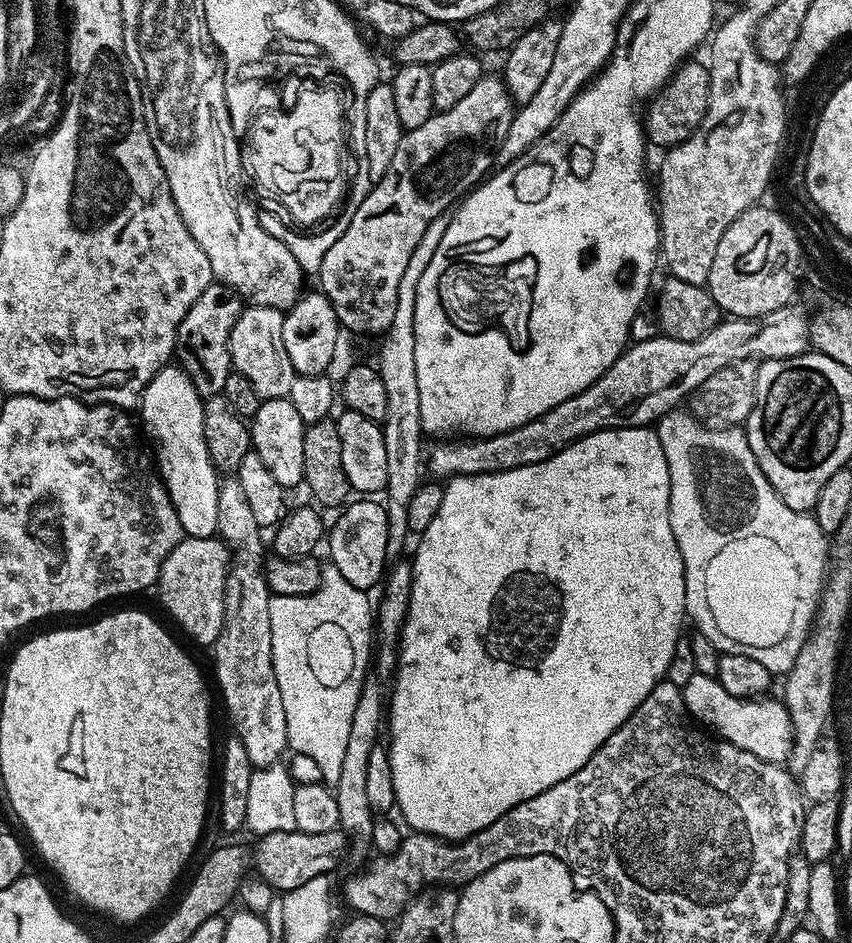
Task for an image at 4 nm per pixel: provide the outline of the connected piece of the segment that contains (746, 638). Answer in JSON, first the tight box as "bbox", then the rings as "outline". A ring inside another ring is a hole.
{"bbox":[655,410,830,676],"outline":[[[673,410],[663,416],[655,425],[655,430],[658,434],[658,442],[662,442],[662,454],[666,454],[666,466],[670,466],[670,530],[674,530],[674,542],[678,542],[678,550],[682,554],[684,563],[687,619],[691,624],[693,622],[692,626],[695,631],[708,637],[711,644],[722,654],[744,654],[748,658],[757,660],[774,676],[785,675],[792,668],[798,656],[798,650],[805,644],[805,638],[808,636],[820,601],[820,593],[823,591],[830,558],[830,540],[827,533],[822,531],[811,513],[791,510],[776,496],[776,491],[772,489],[754,458],[754,450],[750,450],[748,433],[743,427],[709,426],[691,411]]]}

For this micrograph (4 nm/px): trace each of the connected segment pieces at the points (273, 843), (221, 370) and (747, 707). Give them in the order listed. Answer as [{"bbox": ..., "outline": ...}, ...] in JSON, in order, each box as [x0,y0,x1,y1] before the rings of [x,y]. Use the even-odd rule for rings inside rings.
[{"bbox":[256,831,344,894],"outline":[[[343,831],[326,834],[306,834],[305,832],[266,833],[256,840],[256,868],[258,873],[277,893],[283,894],[310,882],[310,878],[328,876],[336,868],[336,863],[344,856]]]},{"bbox":[174,282,241,397],"outline":[[[213,282],[209,288],[202,290],[202,298],[198,298],[198,302],[194,302],[194,306],[190,306],[190,314],[186,314],[186,318],[182,318],[182,322],[178,326],[174,353],[175,363],[184,369],[190,382],[194,382],[194,390],[198,390],[198,394],[202,397],[221,395],[226,386],[226,378],[230,378],[230,374],[234,371],[230,358],[230,330],[234,330],[234,322],[239,318],[241,311],[241,297],[226,285]]]},{"bbox":[682,674,792,765],"outline":[[[695,674],[689,676],[688,681],[683,681],[682,691],[684,705],[688,707],[688,715],[693,721],[699,722],[705,729],[713,728],[713,730],[708,730],[715,733],[719,739],[728,740],[734,746],[771,764],[783,765],[792,755],[790,714],[779,699],[735,696],[728,693],[716,681],[715,676],[697,676]]]}]

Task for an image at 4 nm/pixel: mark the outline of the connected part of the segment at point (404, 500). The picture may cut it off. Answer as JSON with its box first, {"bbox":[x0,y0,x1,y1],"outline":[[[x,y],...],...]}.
{"bbox":[378,215,447,562],"outline":[[[447,215],[434,218],[430,226],[426,226],[426,234],[422,234],[422,242],[414,246],[414,254],[410,254],[410,262],[402,273],[402,282],[398,282],[398,306],[394,306],[394,322],[390,322],[388,331],[383,333],[380,344],[380,364],[378,371],[382,378],[382,386],[386,389],[386,418],[382,422],[386,438],[386,507],[388,509],[388,558],[396,562],[401,559],[400,551],[404,543],[410,539],[408,531],[408,507],[410,498],[422,483],[422,461],[426,456],[424,439],[426,433],[422,426],[422,406],[418,406],[418,369],[414,366],[414,302],[418,298],[418,282],[422,278],[422,270],[430,266],[430,258],[434,258],[434,250],[438,250],[438,242],[442,242],[442,234],[446,234]]]}

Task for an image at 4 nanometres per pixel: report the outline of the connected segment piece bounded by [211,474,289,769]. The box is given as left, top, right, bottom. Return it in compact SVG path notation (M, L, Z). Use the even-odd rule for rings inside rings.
M228 474L220 481L218 490L218 526L219 539L230 549L228 577L224 587L224 628L218 634L216 643L211 649L212 660L216 663L216 680L220 683L220 692L224 695L224 704L228 707L228 716L232 719L232 730L242 746L246 746L246 754L250 757L253 769L268 767L281 759L283 752L289 751L286 734L286 710L282 710L282 690L278 690L278 678L274 678L274 662L270 646L270 591L266 579L266 540L262 537L262 529L250 511L246 502L246 493L242 490L242 482L235 475Z

